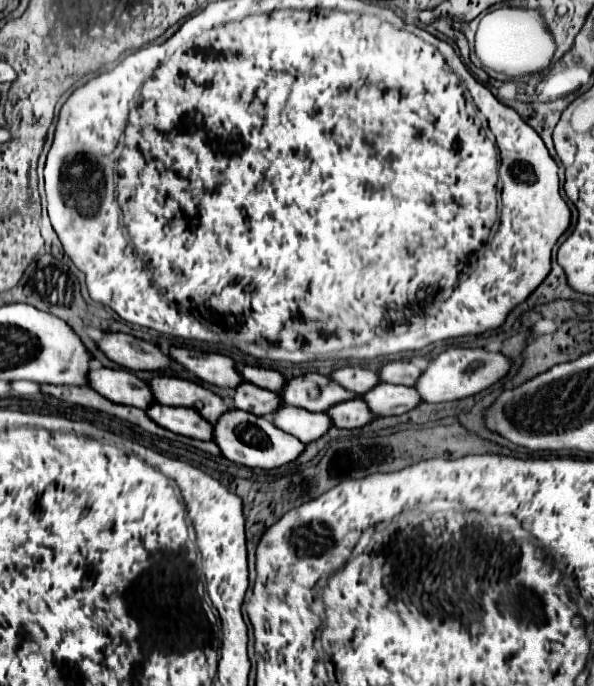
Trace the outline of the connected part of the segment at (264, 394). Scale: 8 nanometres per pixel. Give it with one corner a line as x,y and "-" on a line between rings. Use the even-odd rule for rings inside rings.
249,382
235,388
233,406
257,416
273,414
283,402
279,402
279,394
271,390
259,390
259,386
251,386

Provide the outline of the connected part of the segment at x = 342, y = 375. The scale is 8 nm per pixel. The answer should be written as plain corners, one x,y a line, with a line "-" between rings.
347,366
347,368
335,370
331,374
331,378
335,382
339,382
343,388
357,392
357,394
365,394
367,390
371,390
379,384
379,372
367,370
361,366

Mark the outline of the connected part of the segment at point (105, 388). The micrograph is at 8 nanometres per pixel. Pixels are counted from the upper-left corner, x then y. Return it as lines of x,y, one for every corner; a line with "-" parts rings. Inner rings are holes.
91,370
89,372
89,386
97,390
101,396
111,398
111,402
135,406
147,410
151,402
155,402
151,394
151,386
145,380
139,380
135,374
127,370

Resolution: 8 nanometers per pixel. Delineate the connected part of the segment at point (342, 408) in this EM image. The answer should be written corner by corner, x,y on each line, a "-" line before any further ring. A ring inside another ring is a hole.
361,398
335,404
327,410
327,414
333,418
337,428
361,428
375,420
375,414
367,410
367,402
363,402

